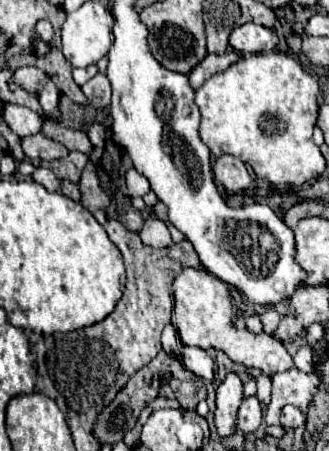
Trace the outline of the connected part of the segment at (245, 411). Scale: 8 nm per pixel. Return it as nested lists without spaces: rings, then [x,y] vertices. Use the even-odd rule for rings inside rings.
[[[244,397],[242,405],[238,409],[238,419],[236,425],[244,431],[244,433],[254,433],[262,423],[262,409],[260,409],[260,401],[256,397]]]

